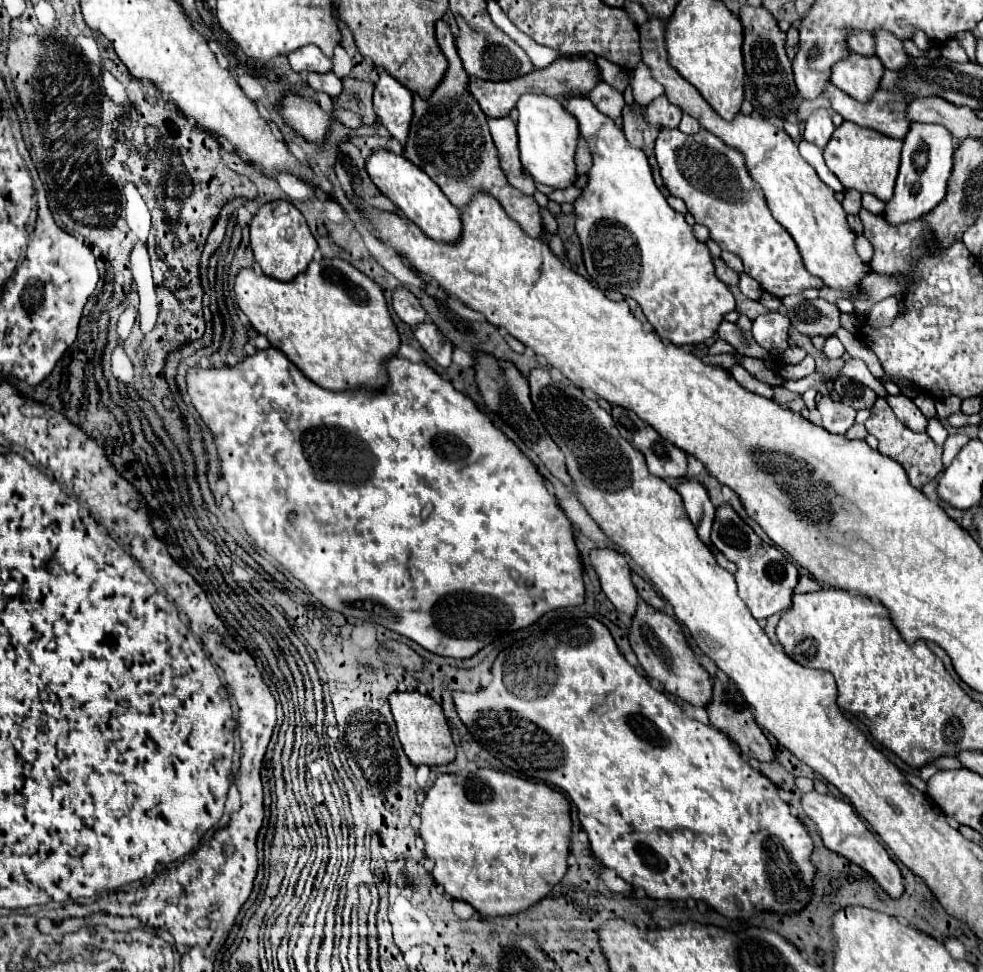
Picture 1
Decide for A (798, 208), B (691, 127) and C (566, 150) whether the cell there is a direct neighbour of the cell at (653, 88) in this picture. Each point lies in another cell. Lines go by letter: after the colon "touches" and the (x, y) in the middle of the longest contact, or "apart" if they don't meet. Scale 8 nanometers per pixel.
A: touches (653, 75)
B: apart
C: apart

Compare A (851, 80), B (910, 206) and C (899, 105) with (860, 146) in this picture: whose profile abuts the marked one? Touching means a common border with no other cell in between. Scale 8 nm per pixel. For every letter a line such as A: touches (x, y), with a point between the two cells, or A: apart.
A: apart
B: touches (897, 171)
C: touches (873, 129)

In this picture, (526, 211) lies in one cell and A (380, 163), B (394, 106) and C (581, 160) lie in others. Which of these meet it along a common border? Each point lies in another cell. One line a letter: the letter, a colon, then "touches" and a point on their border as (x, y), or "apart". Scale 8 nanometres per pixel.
A: touches (432, 180)
B: touches (410, 120)
C: apart

